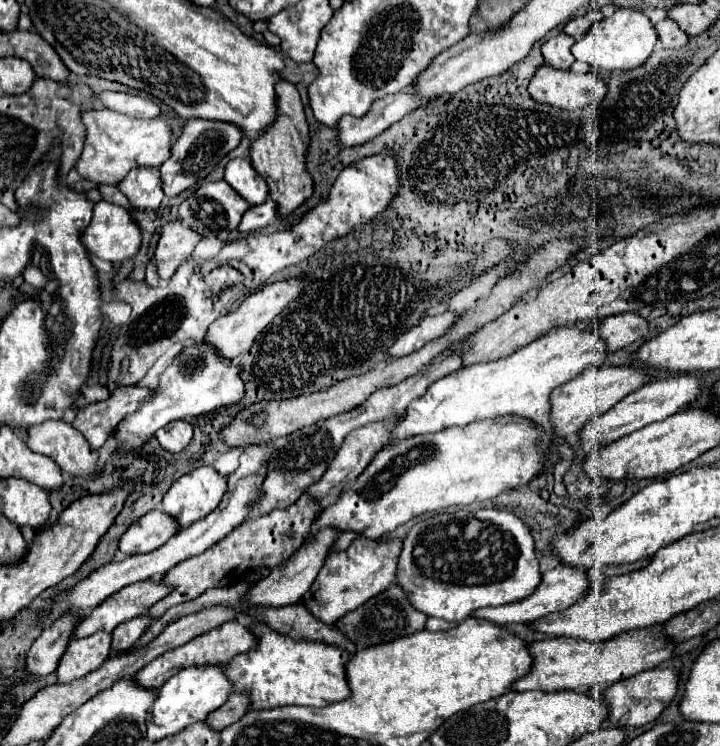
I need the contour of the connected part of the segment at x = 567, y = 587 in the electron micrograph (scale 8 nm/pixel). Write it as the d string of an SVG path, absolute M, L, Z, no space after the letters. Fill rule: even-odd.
M559 563L555 569L551 569L543 575L541 585L537 587L537 591L531 597L527 597L523 601L517 601L517 603L509 603L505 607L485 607L485 611L477 611L475 617L489 619L489 621L499 623L499 625L529 623L529 621L535 621L535 619L541 619L545 615L551 615L551 613L557 613L557 611L563 611L563 609L571 607L573 603L577 603L589 591L589 585L591 583L589 583L587 571L577 569L577 567L569 567L565 563Z

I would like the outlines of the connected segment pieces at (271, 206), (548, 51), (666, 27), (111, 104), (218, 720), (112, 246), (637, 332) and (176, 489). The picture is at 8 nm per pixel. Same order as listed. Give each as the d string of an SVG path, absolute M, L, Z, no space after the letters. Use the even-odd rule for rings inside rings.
M269 199L261 205L255 205L255 207L249 207L239 223L239 231L241 233L253 233L253 231L259 231L263 229L273 217L277 215L275 211L275 203Z
M559 33L557 37L551 37L541 47L545 61L557 69L569 69L571 63L575 61L575 57L571 55L573 43L575 43L575 37L567 35L567 33Z
M661 19L655 25L655 29L657 29L657 35L659 35L663 47L667 47L667 49L683 47L689 41L689 37L679 29L679 25L673 19Z
M103 91L103 93L99 93L97 99L103 107L109 107L113 111L121 111L121 113L135 117L135 119L151 119L151 117L161 115L161 107L155 105L153 101L145 99L145 97L137 97L137 95L129 95L129 93Z
M235 691L235 695L231 695L221 709L207 717L207 723L213 725L213 729L225 729L237 723L249 711L249 707L251 707L249 691Z
M109 201L95 203L91 225L81 235L87 249L111 263L133 259L141 247L141 231L131 215Z
M623 313L599 321L599 333L607 339L607 351L613 353L643 339L649 333L649 323L639 313Z
M199 467L171 485L167 495L163 497L163 511L173 515L181 527L189 527L189 523L195 523L197 519L209 515L209 511L213 511L221 503L225 491L227 491L227 477L219 475L213 467Z

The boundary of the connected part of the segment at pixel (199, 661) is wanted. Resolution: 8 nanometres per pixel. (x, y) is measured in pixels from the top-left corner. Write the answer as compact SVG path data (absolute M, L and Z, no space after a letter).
M227 621L219 627L215 627L213 631L193 639L191 643L185 643L177 649L171 649L167 653L163 653L161 657L157 657L155 661L151 661L149 665L145 665L141 669L139 675L135 675L135 681L141 685L141 687L147 687L147 689L159 689L169 677L173 677L175 673L179 673L181 669L185 667L193 667L193 665L207 665L207 663L213 663L213 665L225 665L229 663L235 655L241 655L241 653L247 653L251 649L257 647L257 637L255 633L241 625L239 621Z

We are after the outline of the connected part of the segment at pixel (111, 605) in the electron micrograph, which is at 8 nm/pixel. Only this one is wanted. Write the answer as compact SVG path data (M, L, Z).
M149 579L127 585L121 591L113 593L109 599L105 599L97 609L93 609L91 615L83 617L75 631L75 637L87 637L97 631L111 633L119 623L145 615L149 607L169 595L169 591L173 589Z

